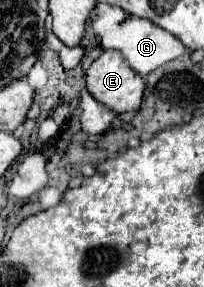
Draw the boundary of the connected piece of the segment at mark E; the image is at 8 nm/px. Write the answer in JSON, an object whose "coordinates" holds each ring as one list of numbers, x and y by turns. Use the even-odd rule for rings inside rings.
{"coordinates":[[108,49,88,67,86,89,106,107,126,113,140,107,144,79,124,63,120,51]]}

